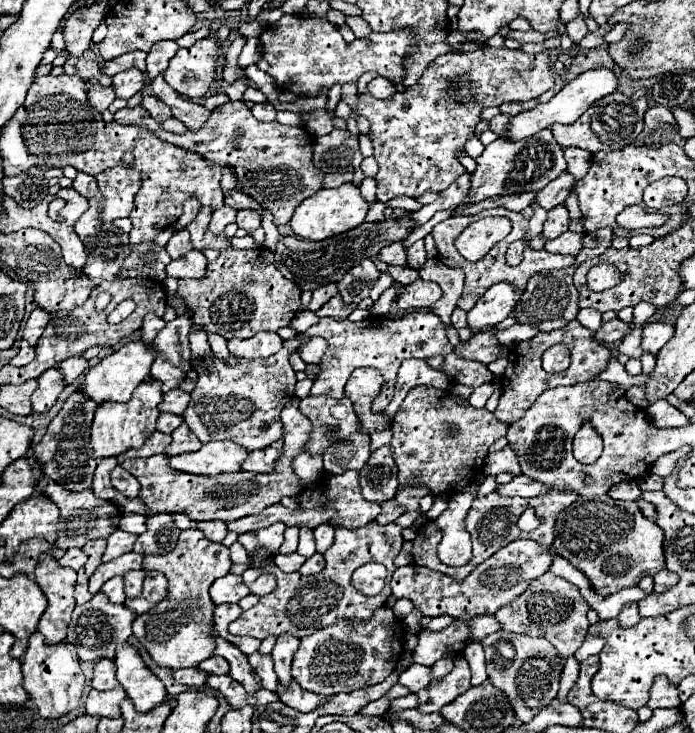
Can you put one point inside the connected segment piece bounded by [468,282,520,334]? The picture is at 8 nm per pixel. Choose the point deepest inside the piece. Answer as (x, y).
(496, 305)

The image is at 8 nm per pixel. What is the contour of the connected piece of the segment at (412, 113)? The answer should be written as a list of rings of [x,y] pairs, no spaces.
[[[480,46],[468,54],[450,52],[436,58],[428,64],[418,84],[386,100],[378,100],[370,92],[358,94],[356,112],[370,120],[368,138],[380,164],[376,198],[386,204],[400,194],[414,198],[424,192],[446,190],[466,172],[456,158],[456,150],[474,136],[484,108],[504,102],[526,102],[552,86],[554,76],[548,52],[526,54],[522,50]]]

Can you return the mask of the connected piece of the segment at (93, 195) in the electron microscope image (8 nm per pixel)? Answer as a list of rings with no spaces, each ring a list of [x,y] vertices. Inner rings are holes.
[[[78,172],[76,180],[74,180],[74,190],[80,192],[82,196],[88,198],[90,206],[88,210],[78,218],[78,222],[74,224],[74,232],[78,234],[78,238],[82,240],[82,244],[86,246],[88,250],[88,260],[86,260],[86,266],[82,268],[84,274],[94,282],[94,284],[100,284],[102,280],[116,280],[118,276],[118,270],[124,262],[124,258],[128,256],[130,252],[130,242],[128,242],[128,234],[122,232],[120,228],[114,228],[112,222],[102,222],[100,220],[100,212],[102,212],[102,206],[100,206],[100,190],[98,190],[98,184],[94,180],[94,176],[90,174],[84,174],[84,172]]]

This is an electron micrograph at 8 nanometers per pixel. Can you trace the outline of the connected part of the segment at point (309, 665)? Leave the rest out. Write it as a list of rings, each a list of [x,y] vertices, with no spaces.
[[[388,606],[378,608],[370,620],[338,620],[330,628],[316,630],[300,642],[292,660],[292,676],[304,690],[322,696],[374,686],[396,670],[404,652],[402,638],[402,622]]]

